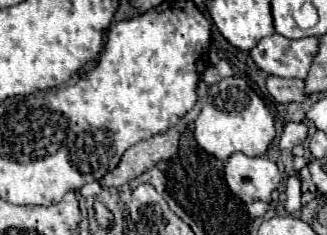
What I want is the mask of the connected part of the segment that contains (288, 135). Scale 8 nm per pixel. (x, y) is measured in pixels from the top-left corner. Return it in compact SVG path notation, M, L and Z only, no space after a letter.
M287 122L285 124L285 130L283 130L283 134L281 134L281 140L279 140L279 148L281 150L285 150L285 148L293 148L293 146L297 146L297 144L301 144L305 138L307 138L307 132L309 132L309 128L307 128L307 124L303 124L303 122Z

